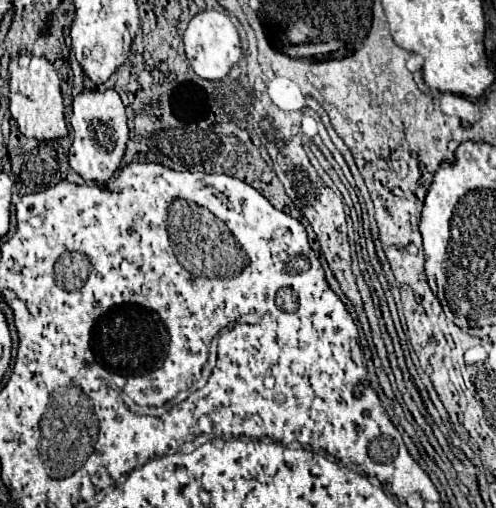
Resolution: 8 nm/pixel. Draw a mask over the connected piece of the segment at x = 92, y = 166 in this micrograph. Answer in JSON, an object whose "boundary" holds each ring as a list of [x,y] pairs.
{"boundary":[[[115,89],[79,93],[73,99],[73,145],[69,149],[69,165],[75,173],[79,173],[85,181],[107,181],[119,169],[121,159],[125,155],[125,147],[129,141],[127,117],[121,97]]]}

